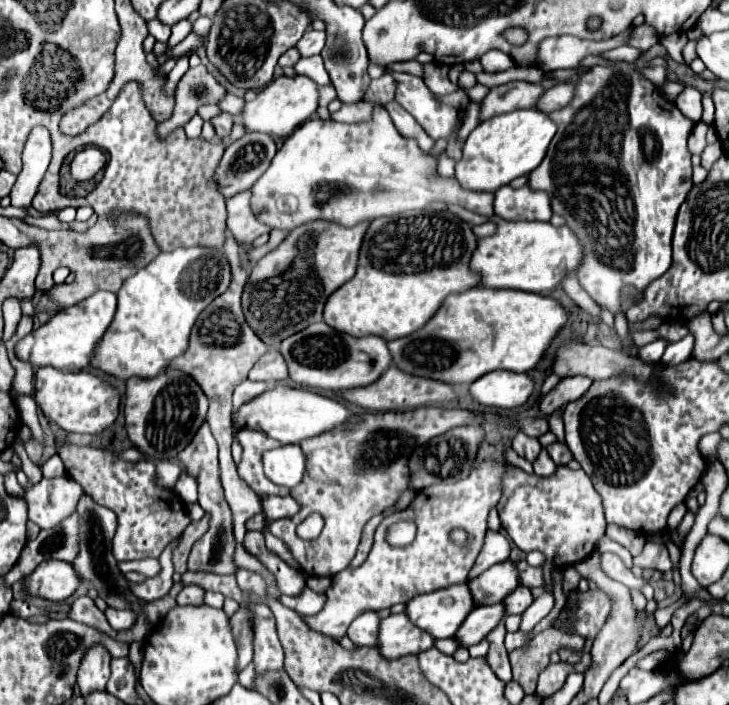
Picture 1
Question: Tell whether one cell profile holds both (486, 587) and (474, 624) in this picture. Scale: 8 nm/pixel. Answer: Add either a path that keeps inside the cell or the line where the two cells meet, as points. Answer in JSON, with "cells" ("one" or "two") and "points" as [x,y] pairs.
{"cells":"two","points":[[476,607],[495,604],[504,601]]}

